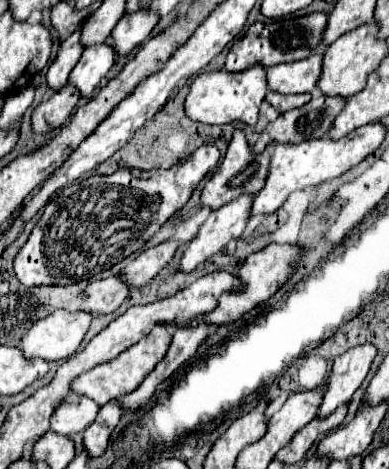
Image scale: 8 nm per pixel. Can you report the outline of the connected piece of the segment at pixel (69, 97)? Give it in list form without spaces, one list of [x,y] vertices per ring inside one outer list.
[[[66,84],[66,88],[52,94],[32,112],[32,130],[42,136],[46,136],[50,132],[54,134],[56,130],[60,130],[64,126],[64,122],[70,120],[78,100],[80,100],[78,90],[74,90],[74,86],[70,86],[70,84]]]

